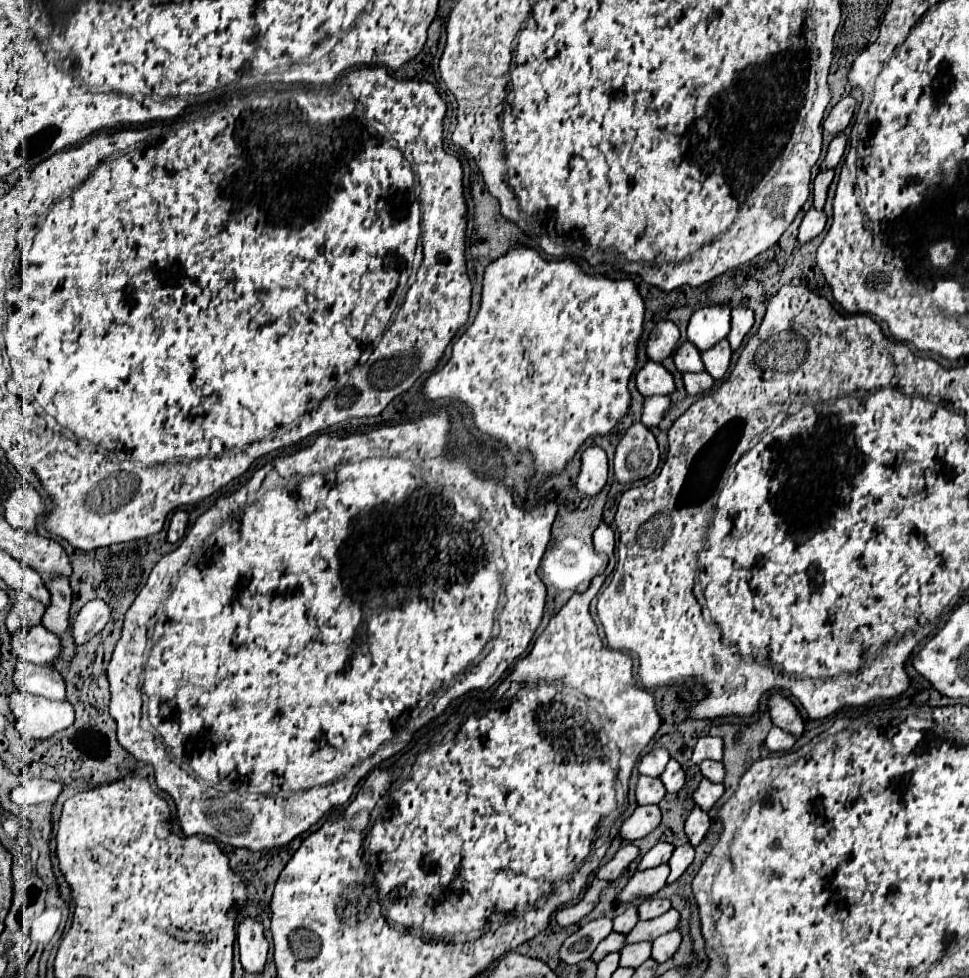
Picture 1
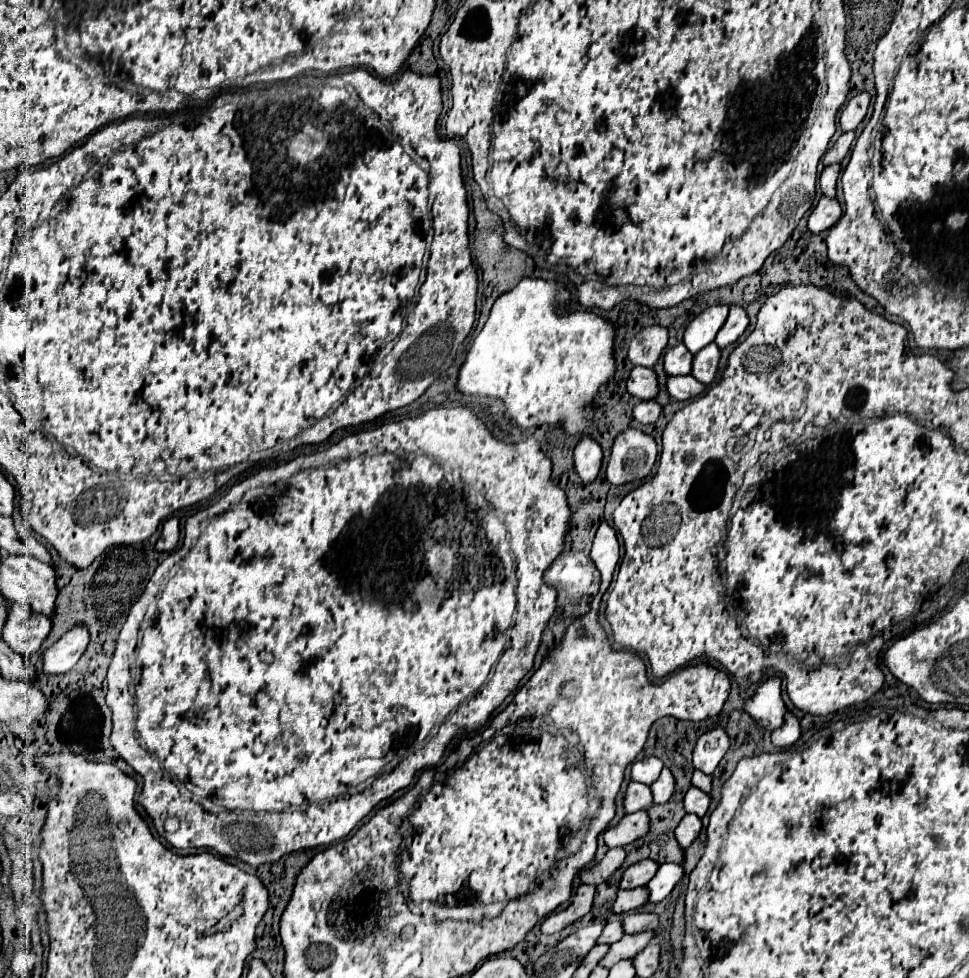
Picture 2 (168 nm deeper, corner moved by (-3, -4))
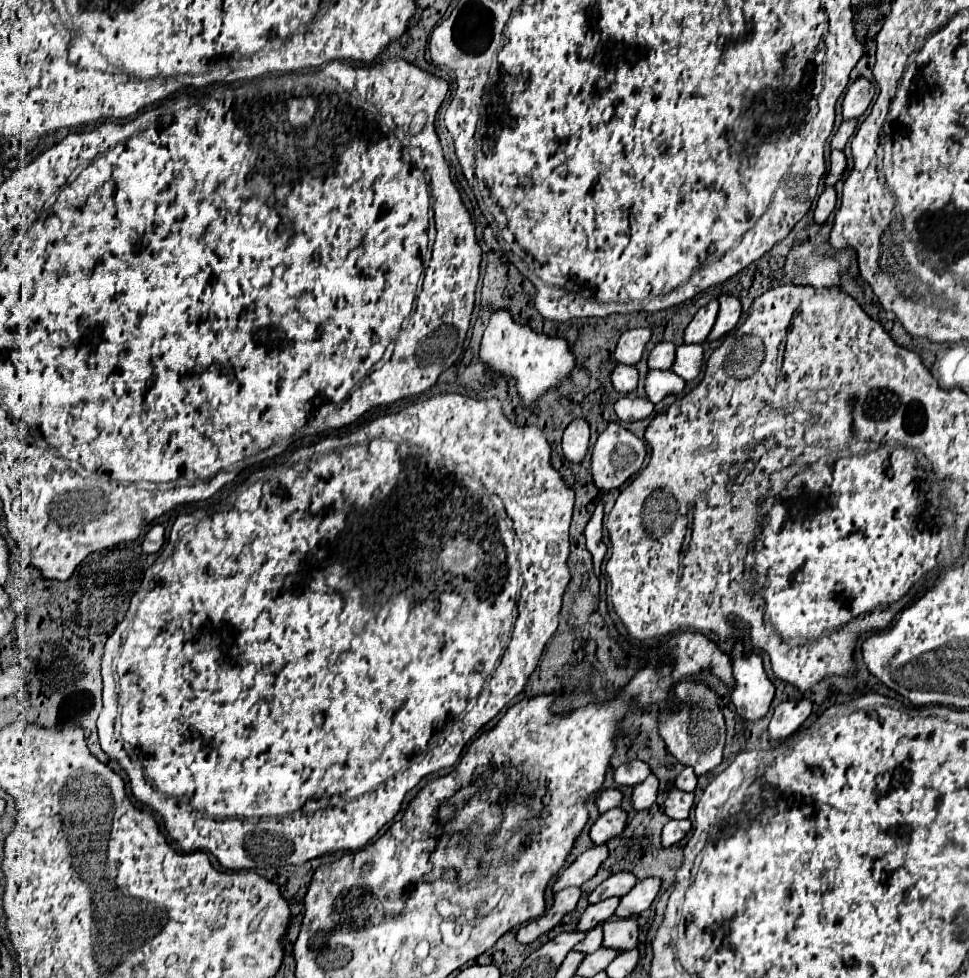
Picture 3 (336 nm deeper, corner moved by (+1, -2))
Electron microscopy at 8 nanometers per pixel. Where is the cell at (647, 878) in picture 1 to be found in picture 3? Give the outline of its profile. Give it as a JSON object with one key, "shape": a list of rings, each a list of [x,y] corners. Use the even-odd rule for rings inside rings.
{"shape":[[[608,898],[608,900],[602,900],[598,904],[592,904],[584,910],[584,914],[580,916],[578,924],[576,924],[576,930],[578,932],[588,932],[592,930],[594,926],[598,924],[604,924],[608,918],[612,918],[614,910],[616,910],[616,904],[618,904],[618,898]]]}

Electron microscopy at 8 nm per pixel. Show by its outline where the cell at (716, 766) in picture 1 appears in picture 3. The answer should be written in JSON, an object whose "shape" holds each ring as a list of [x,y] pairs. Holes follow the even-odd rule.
{"shape":[[[684,768],[684,770],[676,776],[674,786],[676,786],[678,790],[684,790],[684,792],[694,792],[694,788],[696,788],[696,774],[694,774],[694,770],[692,770],[692,768]]]}

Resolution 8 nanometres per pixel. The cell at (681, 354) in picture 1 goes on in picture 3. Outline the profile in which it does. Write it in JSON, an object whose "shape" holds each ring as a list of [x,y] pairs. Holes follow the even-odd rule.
{"shape":[[[660,342],[656,344],[648,354],[648,368],[656,370],[670,370],[674,362],[674,350],[676,346],[672,342]]]}

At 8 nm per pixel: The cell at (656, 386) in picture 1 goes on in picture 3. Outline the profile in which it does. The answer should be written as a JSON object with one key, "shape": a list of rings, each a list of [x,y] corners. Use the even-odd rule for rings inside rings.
{"shape":[[[616,364],[616,368],[612,370],[612,386],[620,392],[620,394],[630,394],[634,392],[636,384],[638,384],[638,372],[634,366],[626,366],[626,364]]]}

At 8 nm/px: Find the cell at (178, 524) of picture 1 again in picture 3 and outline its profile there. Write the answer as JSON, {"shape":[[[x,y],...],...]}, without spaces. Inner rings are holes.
{"shape":[[[156,524],[150,528],[150,532],[146,534],[141,546],[146,554],[156,554],[162,548],[162,544],[164,544],[164,526]]]}

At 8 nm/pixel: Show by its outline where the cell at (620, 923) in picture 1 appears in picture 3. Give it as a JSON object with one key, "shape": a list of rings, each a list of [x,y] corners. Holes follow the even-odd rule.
{"shape":[[[596,926],[596,930],[590,930],[582,942],[578,942],[572,950],[582,954],[592,954],[602,946],[602,926]]]}

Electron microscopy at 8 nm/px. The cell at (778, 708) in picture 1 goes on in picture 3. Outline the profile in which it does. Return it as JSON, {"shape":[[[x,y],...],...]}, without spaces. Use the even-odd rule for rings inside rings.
{"shape":[[[738,638],[732,646],[734,690],[732,702],[738,714],[746,720],[760,720],[768,714],[774,698],[774,684],[768,680],[762,658],[758,654],[746,656],[744,642]]]}

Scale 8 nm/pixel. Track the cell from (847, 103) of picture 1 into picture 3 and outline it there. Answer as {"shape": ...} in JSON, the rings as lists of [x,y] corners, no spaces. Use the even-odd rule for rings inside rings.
{"shape":[[[858,78],[848,86],[848,92],[842,100],[844,118],[860,118],[874,98],[874,86],[866,78]]]}

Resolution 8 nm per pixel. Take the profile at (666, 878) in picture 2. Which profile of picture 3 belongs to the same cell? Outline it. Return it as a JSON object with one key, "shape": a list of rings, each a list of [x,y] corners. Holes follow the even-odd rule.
{"shape":[[[646,878],[638,882],[626,896],[620,898],[620,904],[614,912],[616,918],[630,918],[632,914],[640,914],[650,908],[654,902],[656,894],[660,890],[660,880],[658,878]]]}

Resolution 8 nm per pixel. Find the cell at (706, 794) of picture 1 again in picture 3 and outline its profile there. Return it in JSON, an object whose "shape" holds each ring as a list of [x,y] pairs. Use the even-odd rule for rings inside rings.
{"shape":[[[668,790],[668,798],[664,802],[664,814],[672,820],[684,820],[690,814],[694,794],[692,792],[682,792],[682,790]]]}

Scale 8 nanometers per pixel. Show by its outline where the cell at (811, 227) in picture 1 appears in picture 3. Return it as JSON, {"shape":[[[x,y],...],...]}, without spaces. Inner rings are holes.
{"shape":[[[826,188],[820,198],[818,198],[818,204],[816,204],[816,212],[814,212],[814,220],[818,224],[824,224],[828,220],[828,216],[832,214],[836,206],[836,190],[834,188]]]}

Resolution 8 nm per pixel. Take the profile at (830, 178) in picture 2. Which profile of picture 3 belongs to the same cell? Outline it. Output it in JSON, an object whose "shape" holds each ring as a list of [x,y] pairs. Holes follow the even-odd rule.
{"shape":[[[832,150],[832,154],[830,154],[830,170],[828,170],[826,178],[824,178],[824,184],[834,186],[842,178],[844,170],[846,170],[846,154],[842,150]]]}

